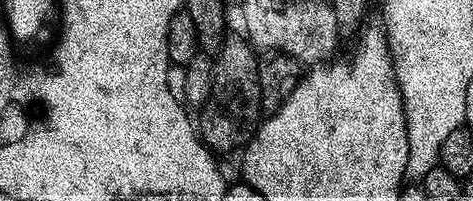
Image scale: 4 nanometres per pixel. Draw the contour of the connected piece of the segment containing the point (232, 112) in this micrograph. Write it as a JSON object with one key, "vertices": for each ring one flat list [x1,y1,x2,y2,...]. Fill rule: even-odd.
{"vertices":[[230,34,222,43,220,51,217,52,213,65,213,88,209,94,209,100,199,111,199,115,201,115,201,127,199,123,201,142,214,153,233,151,236,147,237,150,244,148,259,123,259,108,261,106,260,87,257,80,259,63,257,59,253,60,255,51,248,38,242,37,240,34,238,35]]}

